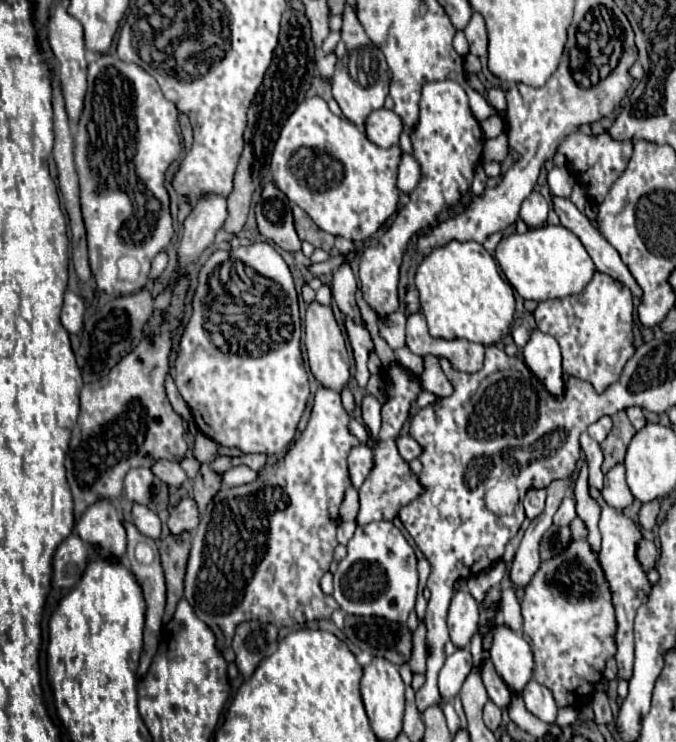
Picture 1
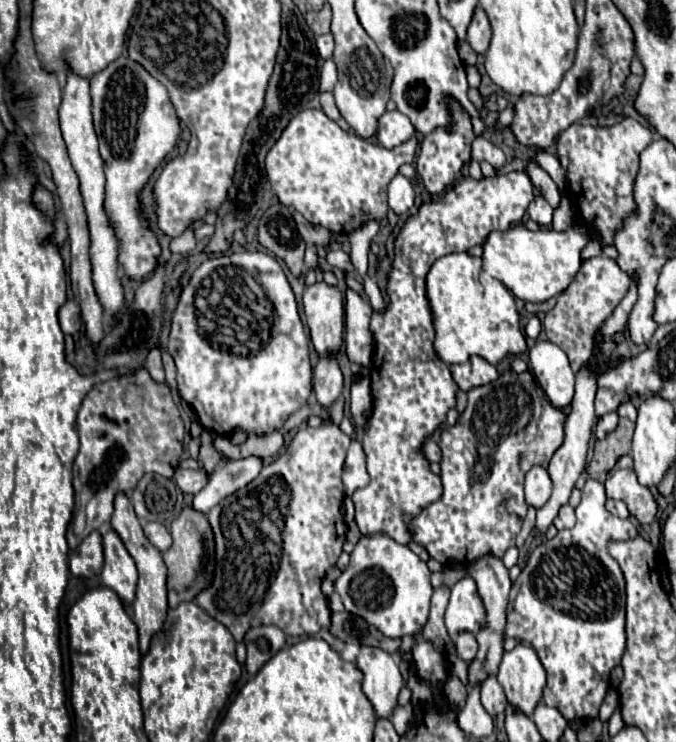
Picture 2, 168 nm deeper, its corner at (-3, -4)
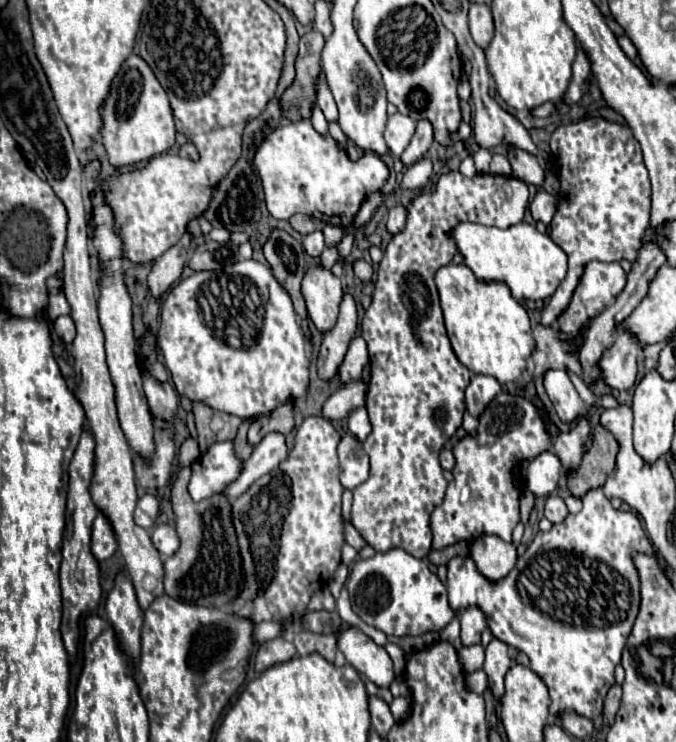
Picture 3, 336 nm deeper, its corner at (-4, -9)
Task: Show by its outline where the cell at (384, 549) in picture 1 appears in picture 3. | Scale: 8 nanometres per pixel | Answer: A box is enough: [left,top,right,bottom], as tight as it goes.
[346,549,456,637]

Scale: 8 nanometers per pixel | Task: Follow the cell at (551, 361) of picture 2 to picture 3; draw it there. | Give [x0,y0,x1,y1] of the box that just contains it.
[544,369,584,423]

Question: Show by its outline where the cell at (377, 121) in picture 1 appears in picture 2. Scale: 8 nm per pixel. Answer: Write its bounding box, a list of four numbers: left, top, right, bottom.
[377,110,415,148]

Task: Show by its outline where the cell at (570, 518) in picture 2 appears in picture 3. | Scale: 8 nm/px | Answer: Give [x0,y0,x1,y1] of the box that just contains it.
[544,495,568,523]

